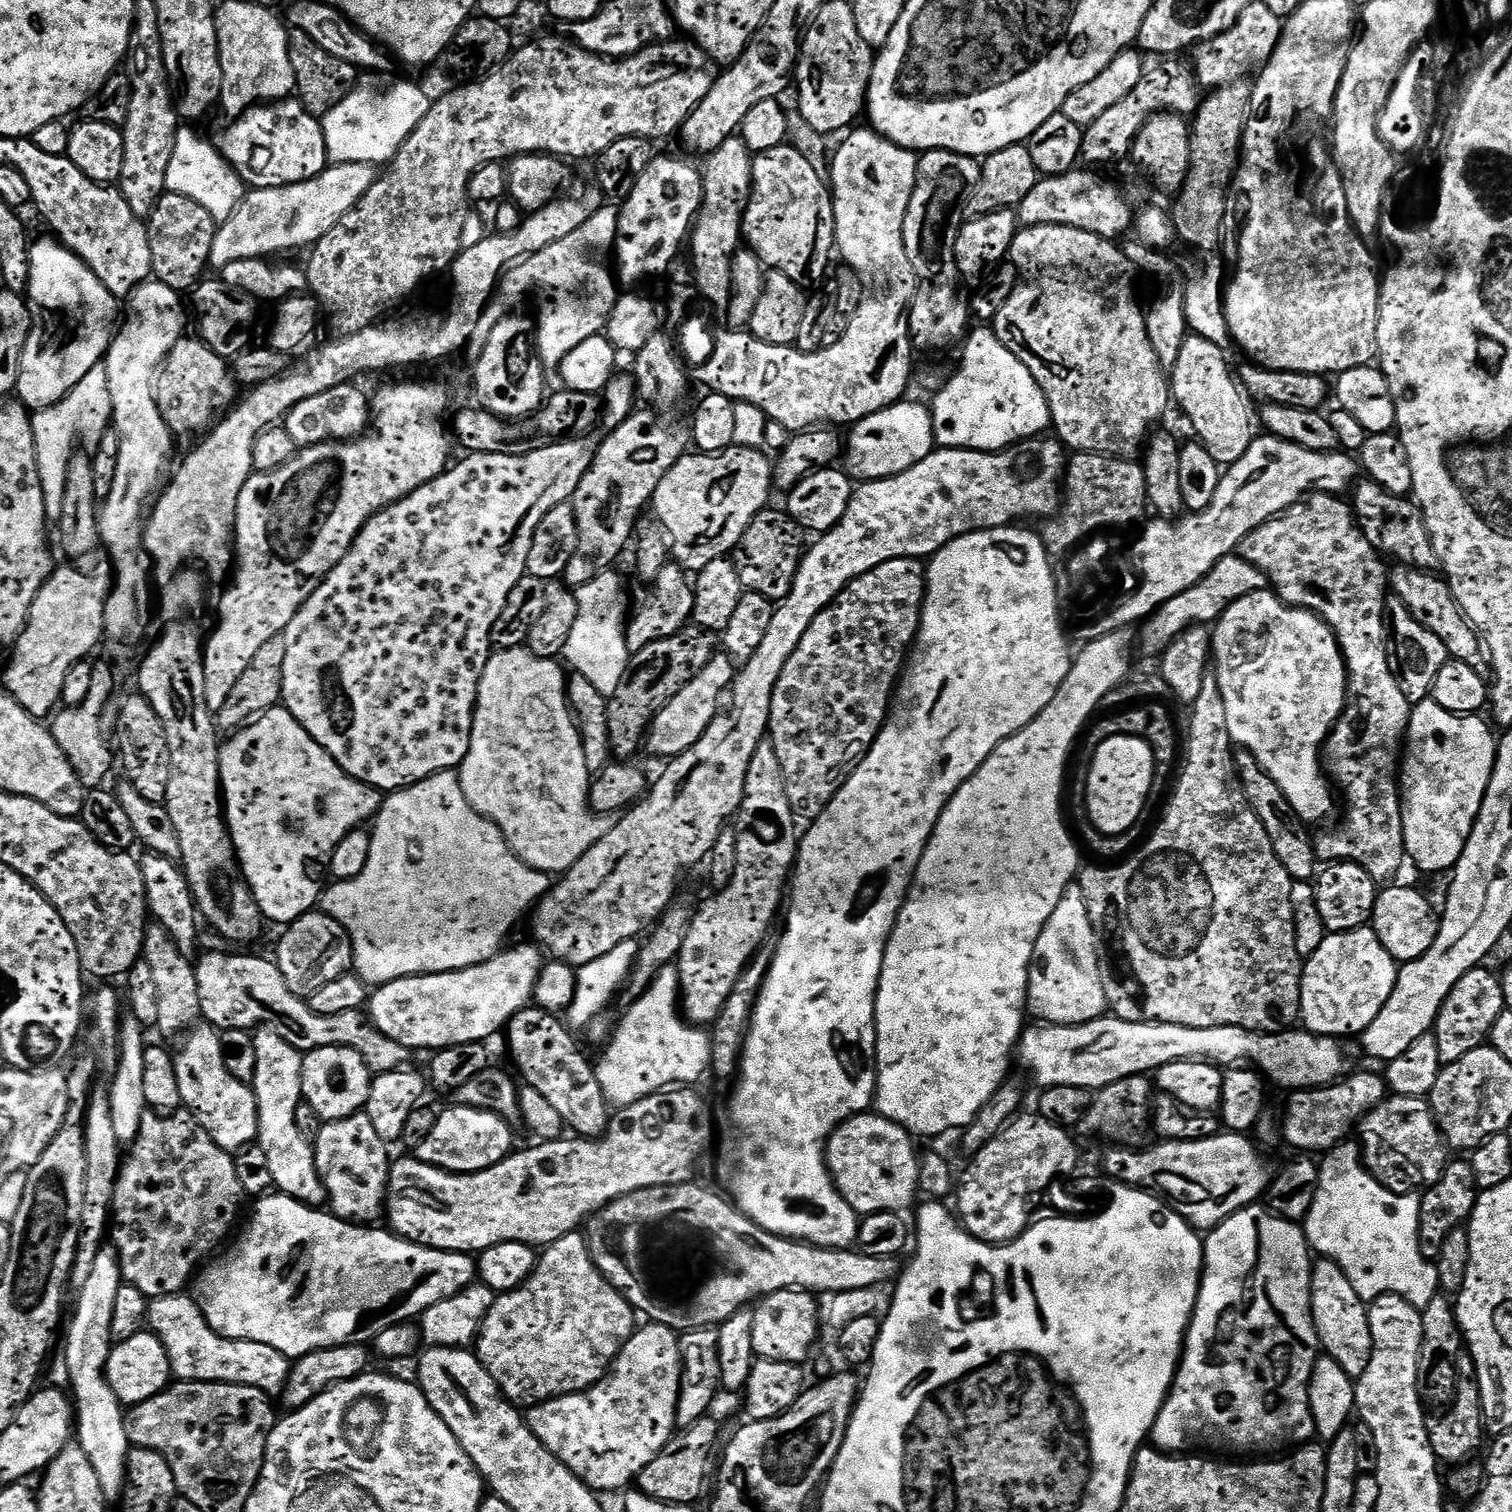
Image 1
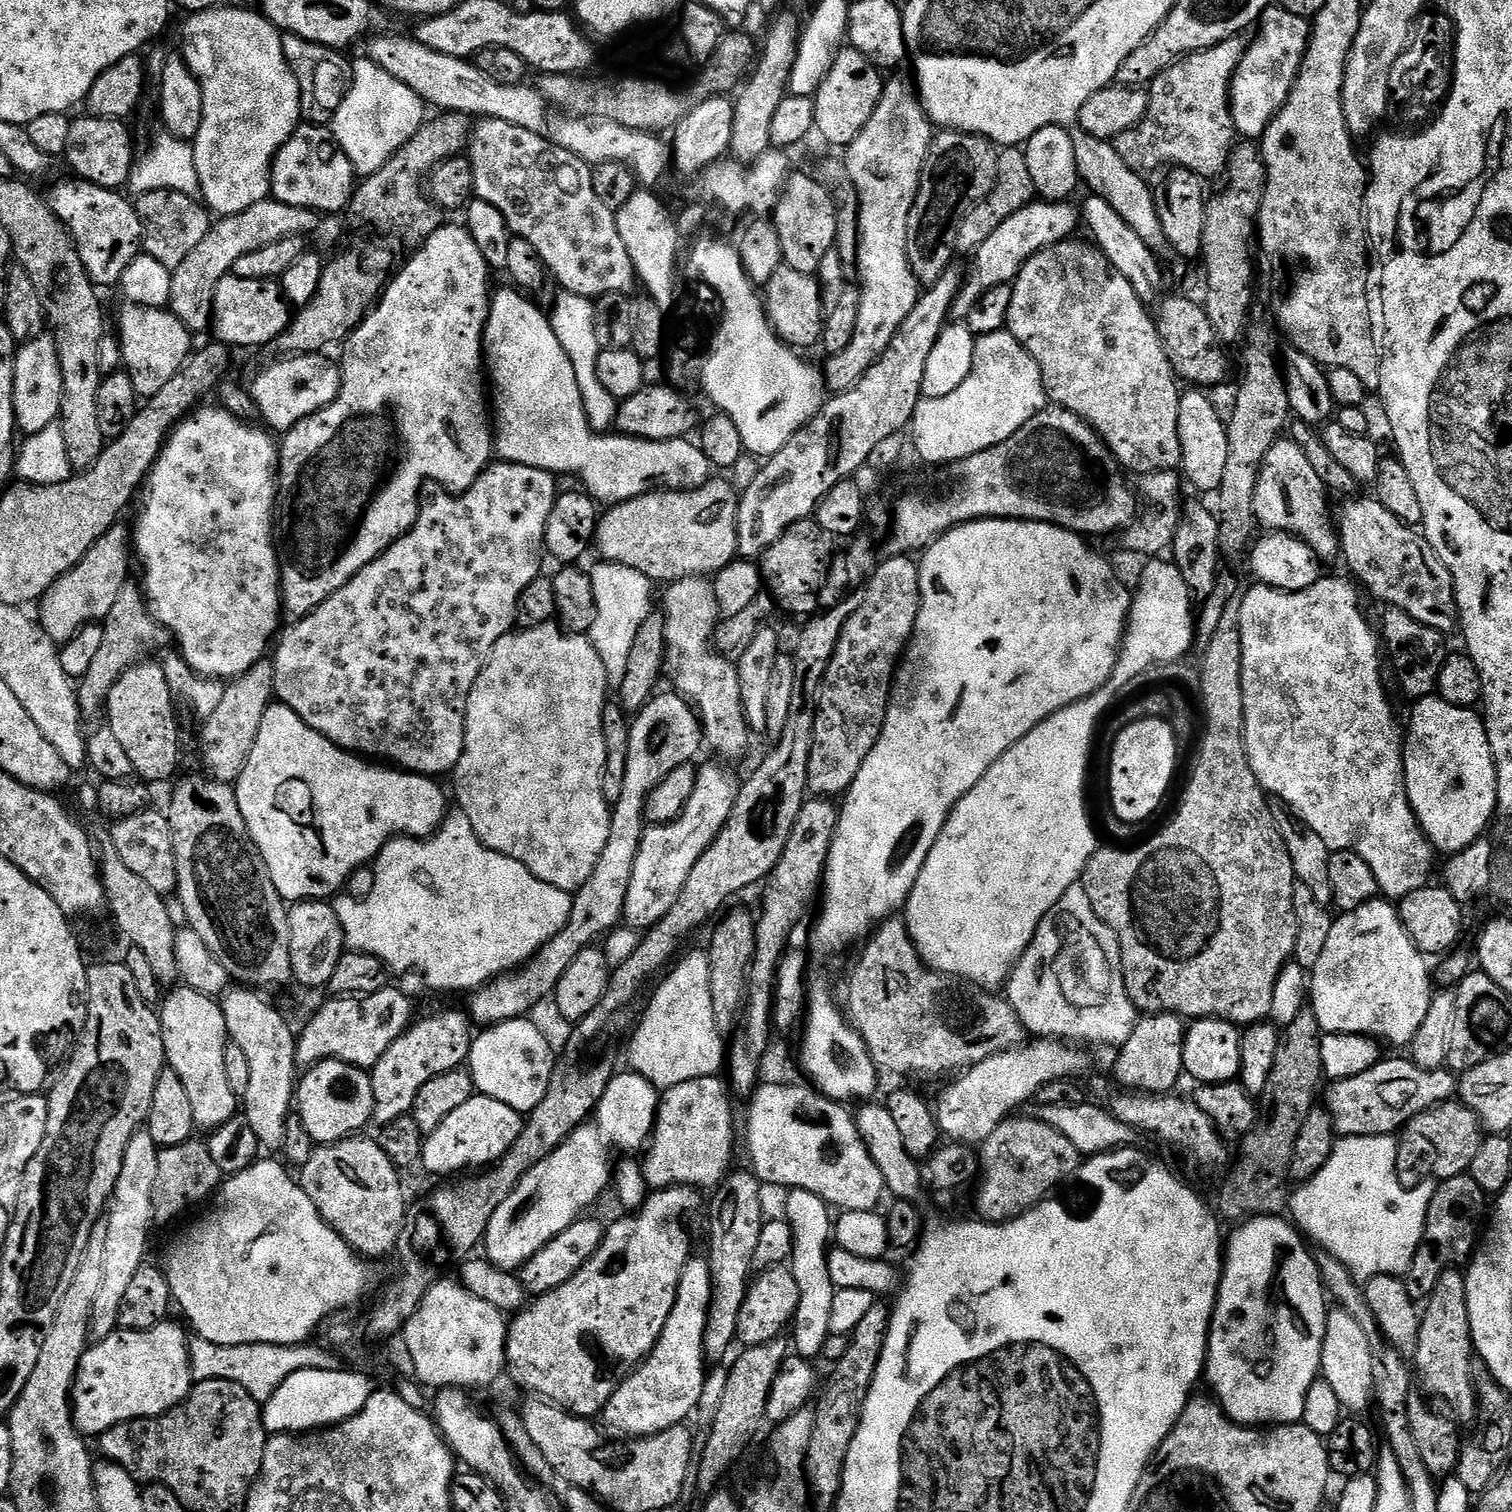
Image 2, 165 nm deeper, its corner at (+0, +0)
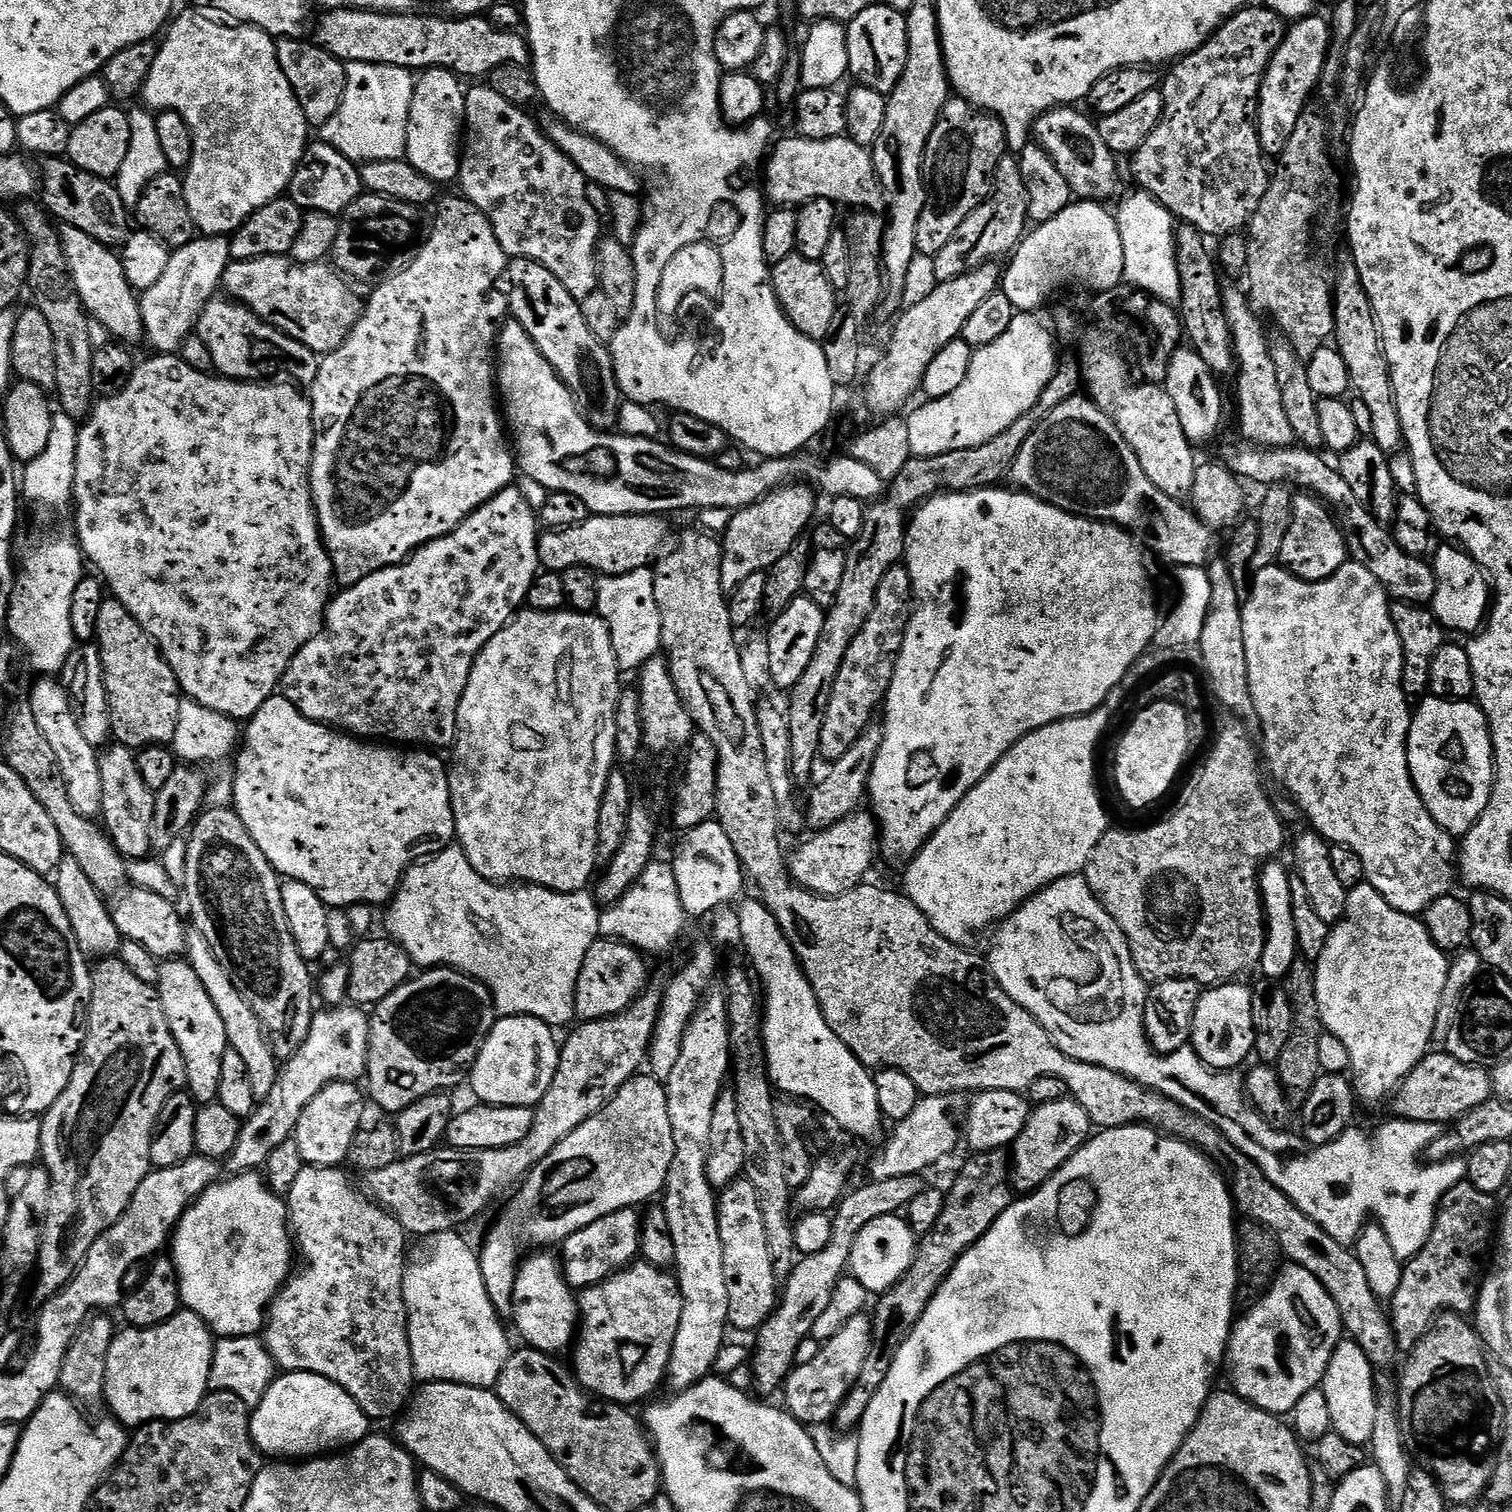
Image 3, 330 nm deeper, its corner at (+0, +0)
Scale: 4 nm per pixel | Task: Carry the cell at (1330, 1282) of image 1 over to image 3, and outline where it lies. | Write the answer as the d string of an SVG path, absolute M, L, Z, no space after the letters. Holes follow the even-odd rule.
M1350 1338L1341 1339L1340 1345L1330 1358L1330 1366L1326 1366L1322 1387L1326 1394L1326 1402L1330 1402L1332 1431L1351 1444L1371 1445L1378 1395L1375 1374L1377 1375L1374 1365L1362 1350L1362 1346L1358 1346Z

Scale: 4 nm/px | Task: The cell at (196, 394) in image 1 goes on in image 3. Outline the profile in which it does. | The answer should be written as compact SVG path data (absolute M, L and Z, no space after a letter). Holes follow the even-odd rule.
M60 224L58 231L60 245L64 257L68 259L68 269L84 311L108 331L109 337L129 346L136 346L139 340L141 343L145 334L140 301L137 293L128 284L126 270L119 255L108 245L90 238L90 234L78 230L78 226Z

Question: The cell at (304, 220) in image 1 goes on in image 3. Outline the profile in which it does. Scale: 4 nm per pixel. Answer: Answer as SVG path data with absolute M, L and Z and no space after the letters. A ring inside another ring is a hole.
M201 235L186 246L177 248L172 252L172 257L162 274L162 278L158 278L158 282L154 282L154 286L150 286L150 290L146 290L139 297L146 344L153 348L151 350L153 353L179 353L185 338L193 335L196 323L200 320L200 311L206 307L209 300L217 295L224 278L224 271L228 269L231 260L232 245L222 236Z

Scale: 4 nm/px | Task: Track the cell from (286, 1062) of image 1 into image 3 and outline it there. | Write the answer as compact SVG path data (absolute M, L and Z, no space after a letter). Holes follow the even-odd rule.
M192 930L187 933L186 959L194 974L198 974L198 982L202 982L214 1010L218 1010L218 1018L222 1018L222 1026L226 1026L228 1047L233 1048L241 1056L242 1062L246 1062L246 1074L250 1074L250 1090L254 1090L257 1098L268 1096L278 1075L278 1063L276 1064L277 1053L264 1027L250 1010L246 998L242 998L242 994L237 990L232 975L214 958L214 950L210 950L210 942L206 942L206 938L202 938L200 932Z

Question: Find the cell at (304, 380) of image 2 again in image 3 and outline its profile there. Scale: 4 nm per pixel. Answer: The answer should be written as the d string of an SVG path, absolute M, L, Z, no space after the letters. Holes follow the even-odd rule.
M231 298L220 299L209 300L200 311L200 320L194 332L202 338L202 342L206 342L213 369L221 377L245 382L264 382L269 378L280 377L297 386L312 385L314 378L318 378L321 362L321 357L314 350L266 324L245 304L237 304Z

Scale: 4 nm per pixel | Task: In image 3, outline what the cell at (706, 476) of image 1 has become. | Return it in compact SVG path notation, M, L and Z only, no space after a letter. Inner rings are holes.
M592 514L586 522L578 526L545 531L538 542L540 567L545 572L563 574L567 568L581 564L605 577L631 576L639 573L647 564L655 565L669 547L668 524L664 520L667 519L660 514L654 516Z

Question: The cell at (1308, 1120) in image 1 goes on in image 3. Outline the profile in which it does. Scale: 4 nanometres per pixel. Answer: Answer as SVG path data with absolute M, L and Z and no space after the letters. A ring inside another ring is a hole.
M1432 1050L1402 1081L1391 1104L1396 1111L1393 1113L1401 1120L1443 1126L1459 1121L1476 1106L1482 1106L1482 1102L1493 1099L1493 1096L1489 1069L1458 1062L1458 1058L1449 1056L1447 1051Z

